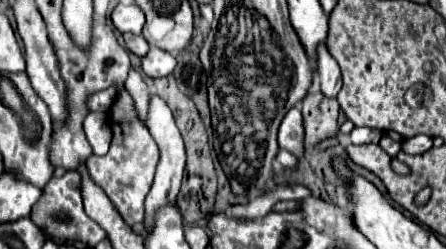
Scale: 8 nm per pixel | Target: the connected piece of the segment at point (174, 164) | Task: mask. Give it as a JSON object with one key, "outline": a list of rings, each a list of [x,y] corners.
{"outline":[[[156,94],[150,100],[150,110],[148,110],[148,130],[152,134],[152,138],[156,140],[158,148],[160,148],[160,162],[158,162],[158,170],[156,170],[156,178],[152,184],[152,190],[146,196],[146,214],[144,214],[144,232],[150,232],[154,228],[154,214],[158,214],[160,208],[166,208],[166,204],[174,204],[178,190],[180,190],[180,182],[184,176],[184,164],[186,164],[186,152],[184,152],[184,142],[180,136],[180,130],[174,122],[174,116],[168,108],[168,104],[158,98]]]}

